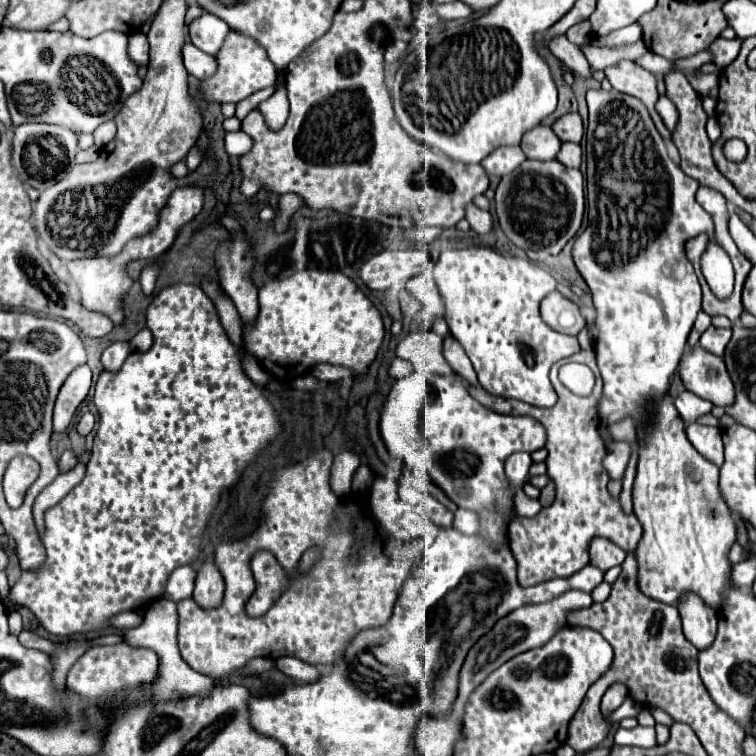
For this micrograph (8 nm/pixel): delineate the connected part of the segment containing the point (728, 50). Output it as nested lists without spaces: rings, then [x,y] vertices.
[[[719,37],[719,39],[709,47],[709,51],[713,51],[713,55],[715,55],[713,63],[717,63],[721,69],[727,67],[727,65],[733,63],[735,57],[739,55],[739,47],[741,47],[741,39],[739,39],[739,37],[735,37],[735,39],[731,39],[731,41]]]

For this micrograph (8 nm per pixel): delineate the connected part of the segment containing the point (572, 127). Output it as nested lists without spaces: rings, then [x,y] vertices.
[[[567,113],[563,115],[561,119],[555,121],[553,125],[553,131],[557,133],[557,137],[561,141],[571,141],[571,143],[581,143],[583,139],[583,121],[581,121],[581,115],[579,113]]]

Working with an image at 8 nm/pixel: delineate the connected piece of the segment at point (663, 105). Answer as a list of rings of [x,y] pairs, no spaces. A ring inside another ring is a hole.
[[[659,97],[655,109],[659,111],[659,115],[663,117],[663,123],[669,131],[673,131],[673,127],[677,125],[677,107],[673,107],[673,101],[667,97]]]

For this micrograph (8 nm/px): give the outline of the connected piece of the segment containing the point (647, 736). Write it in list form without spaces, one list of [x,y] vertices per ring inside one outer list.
[[[633,727],[625,729],[625,733],[619,733],[619,739],[615,739],[619,745],[641,745],[641,747],[653,747],[657,743],[657,735],[653,727]]]

